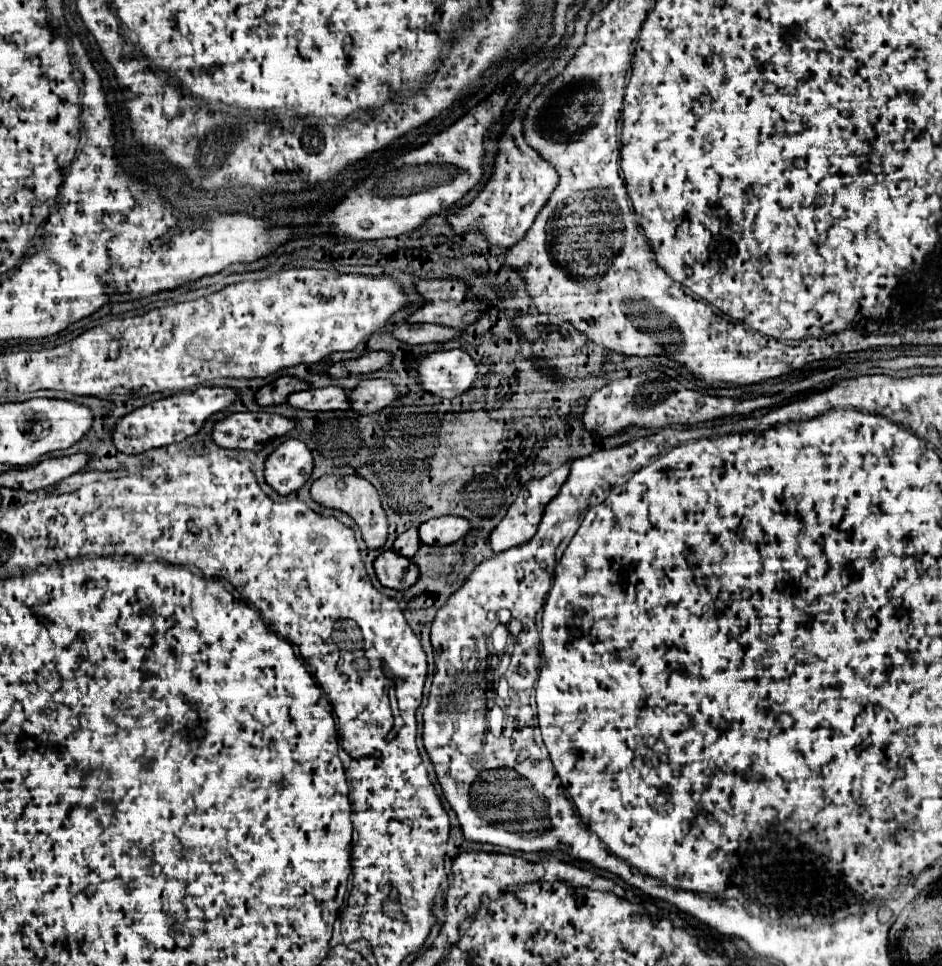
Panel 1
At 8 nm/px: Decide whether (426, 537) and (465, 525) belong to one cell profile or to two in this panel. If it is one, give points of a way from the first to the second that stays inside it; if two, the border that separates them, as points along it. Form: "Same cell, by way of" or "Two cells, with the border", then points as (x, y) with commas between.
Same cell, by way of (437, 529)

